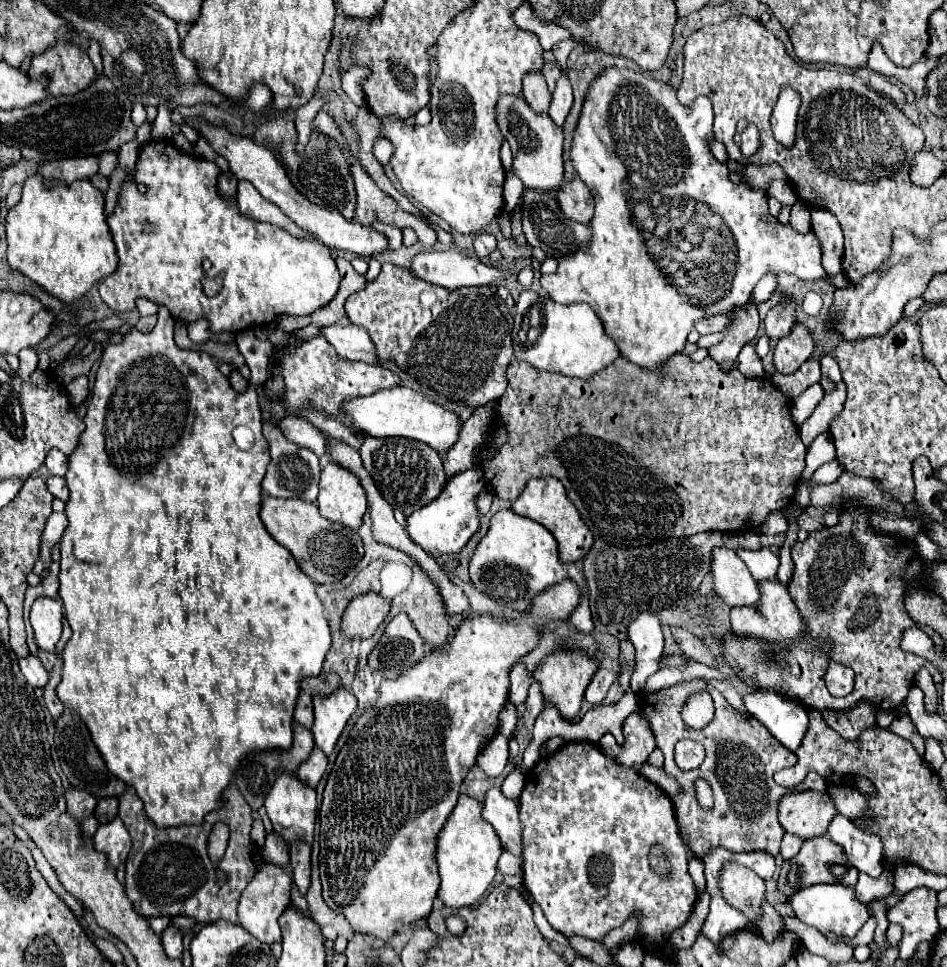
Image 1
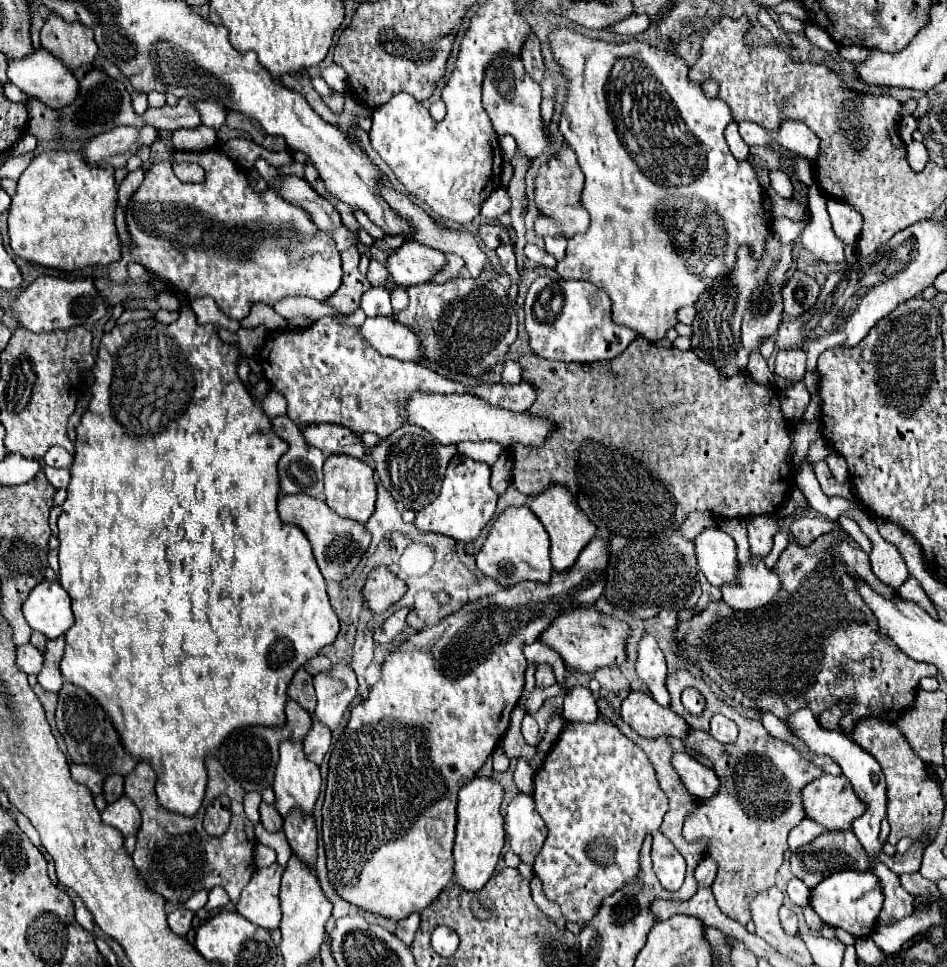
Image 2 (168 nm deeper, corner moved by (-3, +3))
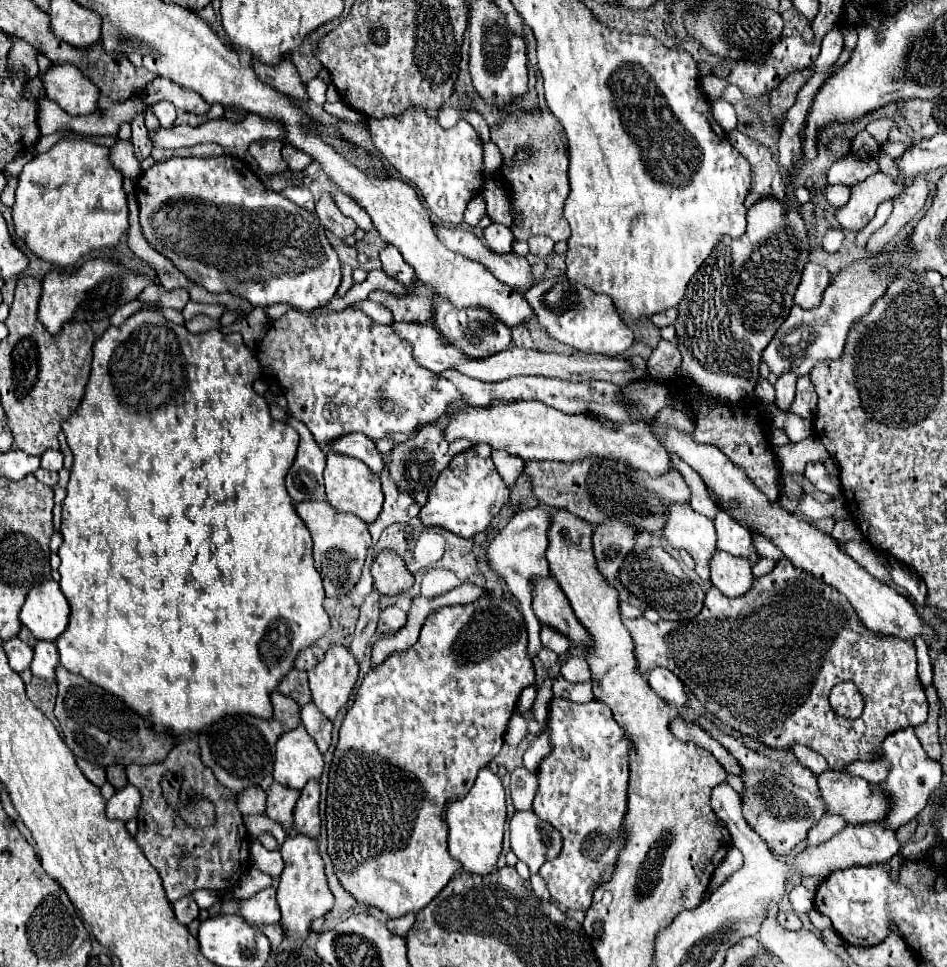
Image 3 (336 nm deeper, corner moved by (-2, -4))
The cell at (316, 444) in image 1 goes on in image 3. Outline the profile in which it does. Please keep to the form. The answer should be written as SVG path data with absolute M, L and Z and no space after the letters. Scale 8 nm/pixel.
M347 434L345 438L337 438L337 442L331 444L331 450L365 462L375 474L379 474L385 468L381 452L377 450L375 442L365 434Z

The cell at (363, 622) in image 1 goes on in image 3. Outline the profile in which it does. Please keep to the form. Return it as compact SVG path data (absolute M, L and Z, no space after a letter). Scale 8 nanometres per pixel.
M381 550L377 554L375 562L371 564L371 574L375 588L387 596L405 592L413 586L413 574L407 570L403 558L393 550Z

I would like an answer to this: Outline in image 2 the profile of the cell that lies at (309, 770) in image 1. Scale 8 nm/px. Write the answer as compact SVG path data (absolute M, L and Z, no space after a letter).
M312 719L312 731L304 739L304 755L306 755L306 759L320 765L324 755L328 753L328 749L330 749L330 729L322 727L322 723Z

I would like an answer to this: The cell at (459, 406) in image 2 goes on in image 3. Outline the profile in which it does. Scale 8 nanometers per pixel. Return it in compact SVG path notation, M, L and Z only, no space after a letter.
M519 400L519 402L513 402L513 404L501 404L501 406L491 406L491 408L469 408L467 412L457 412L455 416L451 418L445 418L443 420L443 426L445 426L445 438L449 438L449 442L453 440L459 440L459 438L469 438L471 444L489 444L491 448L503 448L507 450L509 454L513 456L519 456L523 460L559 460L559 462L577 462L581 458L587 458L587 456L599 456L599 458L613 458L613 460L619 460L619 462L625 462L633 468L639 468L639 470L645 470L647 474L651 476L663 476L667 474L669 470L673 470L673 462L671 462L671 456L669 452L657 442L657 438L653 438L653 434L649 434L649 428L645 424L637 424L637 422L615 422L615 420L605 420L601 422L601 418L593 416L593 414L565 414L561 410L555 410L543 402L537 402L537 400Z

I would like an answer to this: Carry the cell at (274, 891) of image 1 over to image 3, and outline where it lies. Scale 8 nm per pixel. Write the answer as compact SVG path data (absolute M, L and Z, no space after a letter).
M273 886L257 892L253 898L243 900L239 906L241 906L243 918L249 924L253 924L253 926L277 924L279 918L281 918L281 912L279 912L279 906L277 906L277 898L275 898Z

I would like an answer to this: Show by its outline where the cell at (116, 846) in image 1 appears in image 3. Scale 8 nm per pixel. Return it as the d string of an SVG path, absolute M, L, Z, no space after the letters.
M127 784L125 788L117 790L113 794L113 798L107 802L107 816L113 820L131 820L137 816L137 810L139 810L139 804L141 804L141 794L139 790L133 786L133 784Z

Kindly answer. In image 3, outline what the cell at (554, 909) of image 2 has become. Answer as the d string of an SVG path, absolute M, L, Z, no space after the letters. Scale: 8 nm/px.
M533 874L533 876L531 876L531 886L533 886L533 892L535 892L541 900L551 900L549 890L547 890L547 886L545 886L545 880L543 880L539 874Z

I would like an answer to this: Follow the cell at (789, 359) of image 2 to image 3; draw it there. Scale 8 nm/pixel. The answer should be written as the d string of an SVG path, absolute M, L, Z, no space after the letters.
M793 372L789 374L783 374L777 384L775 384L775 404L781 408L781 410L787 410L795 398L795 382L797 382L797 376L793 376Z

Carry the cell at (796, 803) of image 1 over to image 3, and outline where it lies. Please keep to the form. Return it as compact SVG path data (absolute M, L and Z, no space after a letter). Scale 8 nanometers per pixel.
M827 770L817 778L819 778L819 790L827 804L827 812L841 814L847 820L847 824L885 820L885 814L889 812L891 802L879 784L871 784L865 778L851 776L849 772L843 772L843 770Z

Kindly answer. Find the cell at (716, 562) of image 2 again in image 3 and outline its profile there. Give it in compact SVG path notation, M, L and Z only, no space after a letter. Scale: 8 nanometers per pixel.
M667 504L663 514L663 538L675 550L687 550L697 562L695 572L703 580L709 580L709 558L717 548L713 520L695 512L689 504Z

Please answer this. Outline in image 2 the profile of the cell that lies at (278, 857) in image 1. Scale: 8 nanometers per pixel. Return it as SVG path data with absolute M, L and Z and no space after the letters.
M262 801L262 805L260 805L260 817L262 817L262 825L264 825L266 831L270 831L270 833L282 831L284 819L278 815L278 811L274 811L274 805L266 805Z

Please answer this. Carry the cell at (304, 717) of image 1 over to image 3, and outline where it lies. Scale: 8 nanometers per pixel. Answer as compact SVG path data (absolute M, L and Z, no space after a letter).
M291 668L289 674L279 682L279 692L287 694L289 698L293 698L299 704L311 702L311 690L307 684L307 674L303 670L297 670L297 668Z

